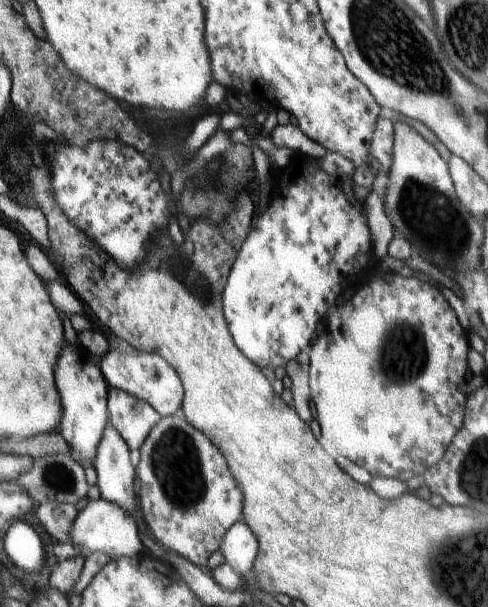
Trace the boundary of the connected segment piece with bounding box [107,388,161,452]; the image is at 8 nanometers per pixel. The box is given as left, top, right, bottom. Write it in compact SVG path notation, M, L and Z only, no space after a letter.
M109 388L107 408L109 422L124 440L129 452L140 451L161 418L146 402L112 388Z

